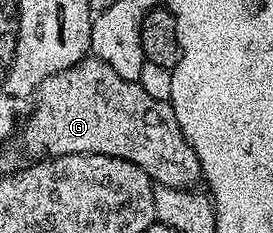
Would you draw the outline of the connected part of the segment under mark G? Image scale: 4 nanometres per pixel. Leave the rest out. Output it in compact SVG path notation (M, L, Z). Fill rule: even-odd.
M85 57L77 61L70 69L62 69L58 73L54 73L40 87L34 96L31 111L28 112L27 119L22 123L22 135L24 131L24 147L32 154L32 157L55 157L57 155L105 155L106 157L116 157L125 159L134 165L138 165L138 169L142 169L148 174L153 184L161 187L179 187L181 189L193 188L201 178L200 166L198 165L198 157L193 151L193 147L188 144L182 129L178 125L178 117L174 113L172 104L166 100L154 100L148 96L144 88L140 87L139 82L129 81L124 78L119 70L115 71L112 65L106 64L105 60L95 57Z

